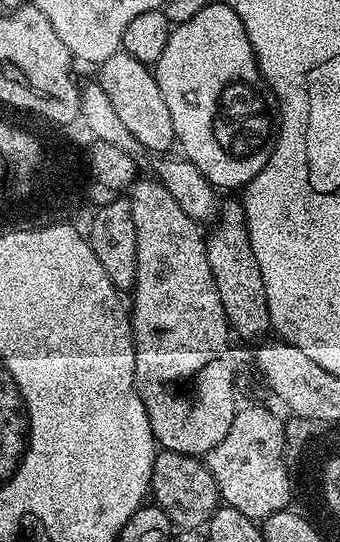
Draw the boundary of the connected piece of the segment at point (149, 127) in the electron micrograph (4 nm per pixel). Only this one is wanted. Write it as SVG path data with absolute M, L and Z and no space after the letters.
M124 52L113 54L108 60L100 64L102 70L98 74L97 81L103 92L108 96L112 108L116 108L116 116L124 123L124 128L140 140L150 151L166 152L171 145L175 145L174 129L172 128L172 115L169 114L164 104L164 96L160 96L160 88L154 79L154 71L145 66L140 60L128 56Z

